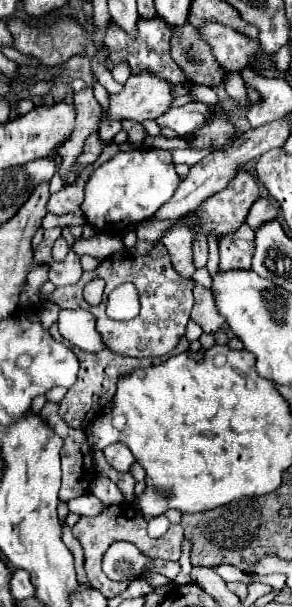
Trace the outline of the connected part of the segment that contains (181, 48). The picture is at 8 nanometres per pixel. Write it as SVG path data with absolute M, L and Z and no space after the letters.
M186 23L182 29L174 29L170 41L170 54L174 61L194 83L220 85L222 69L212 55L212 49L206 41L198 41L198 31Z

